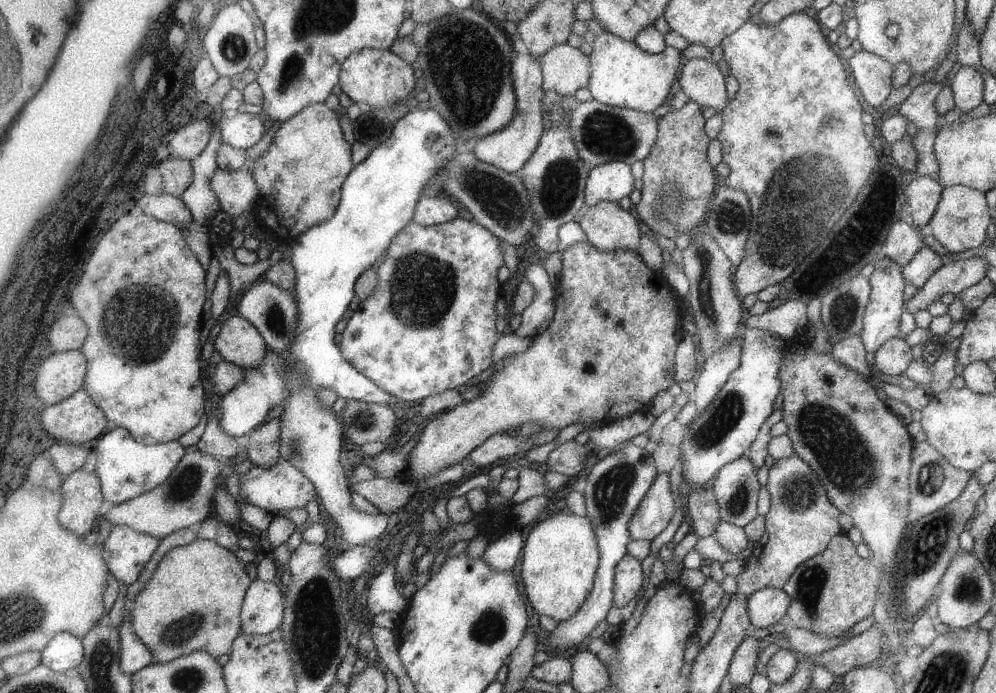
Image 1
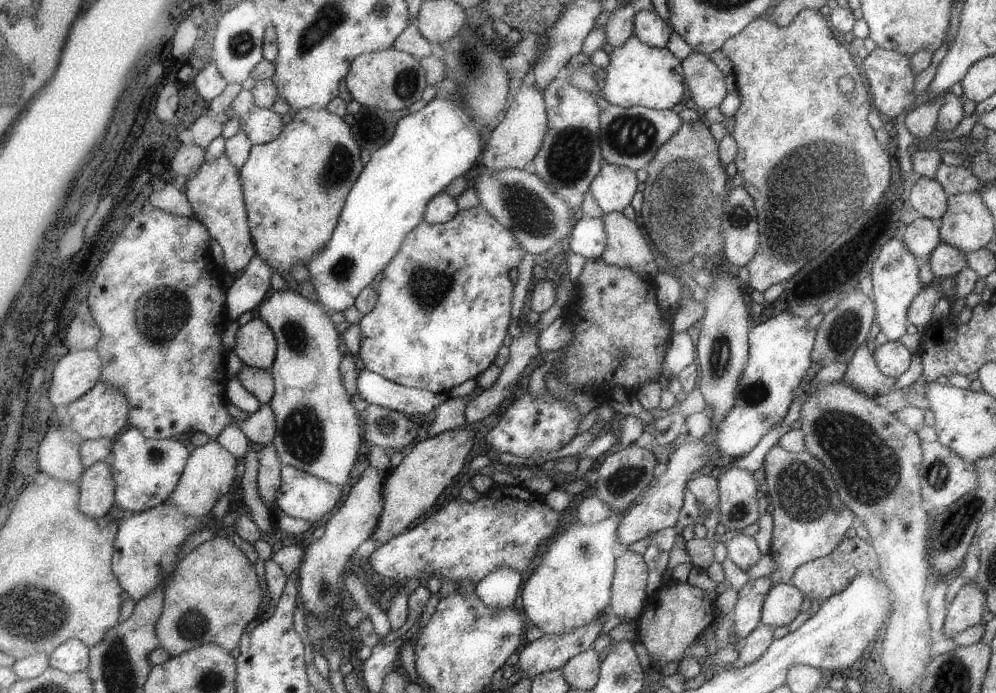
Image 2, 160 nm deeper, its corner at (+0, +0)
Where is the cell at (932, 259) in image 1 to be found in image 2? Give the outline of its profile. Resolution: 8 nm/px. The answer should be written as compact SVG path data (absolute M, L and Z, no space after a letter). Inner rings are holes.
M945 243L935 246L925 259L928 259L931 274L935 278L957 278L960 271L966 268L963 253Z

